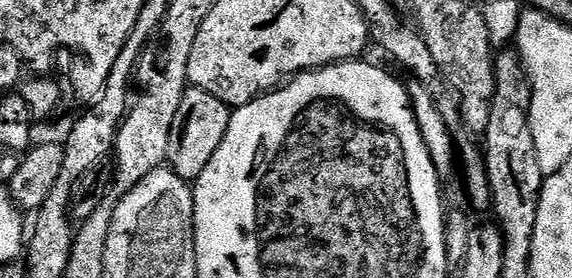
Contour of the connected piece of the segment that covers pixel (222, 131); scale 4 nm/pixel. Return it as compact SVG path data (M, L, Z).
M189 85L183 93L183 101L179 101L179 114L175 117L175 125L171 125L171 145L169 146L168 166L178 177L186 181L196 181L207 169L207 161L215 157L215 149L223 145L223 137L227 137L227 125L231 121L233 111L219 97L211 97L203 89Z

